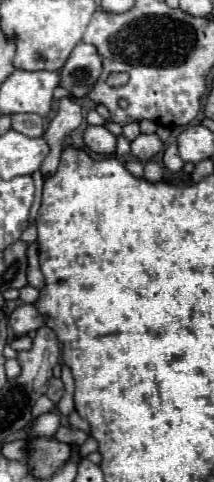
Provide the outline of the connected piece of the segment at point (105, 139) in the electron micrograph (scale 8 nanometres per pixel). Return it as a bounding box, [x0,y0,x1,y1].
[84,125,116,155]

